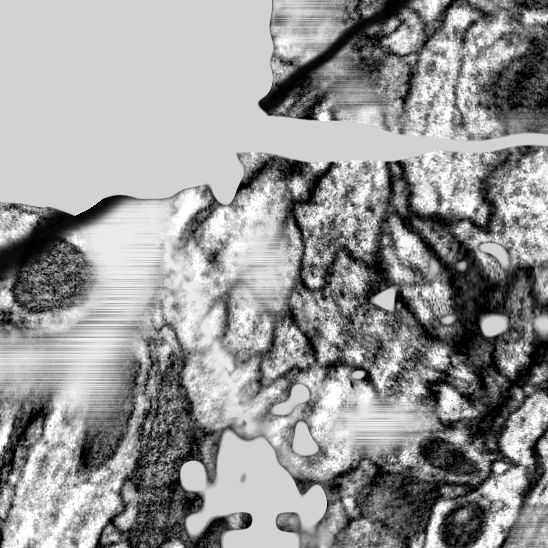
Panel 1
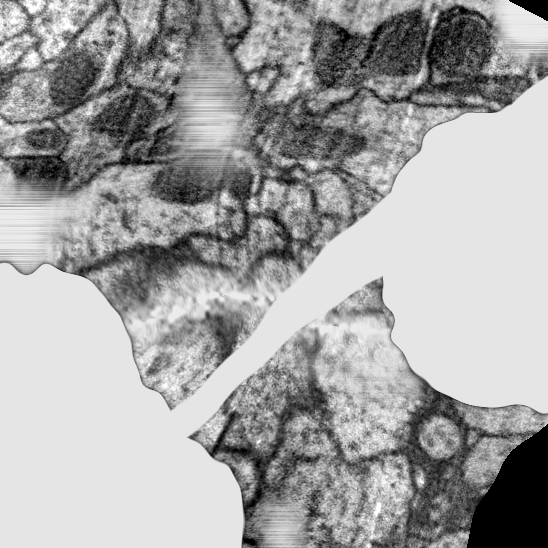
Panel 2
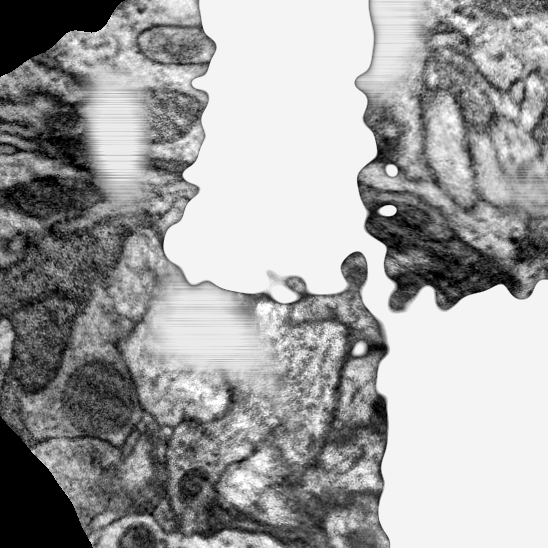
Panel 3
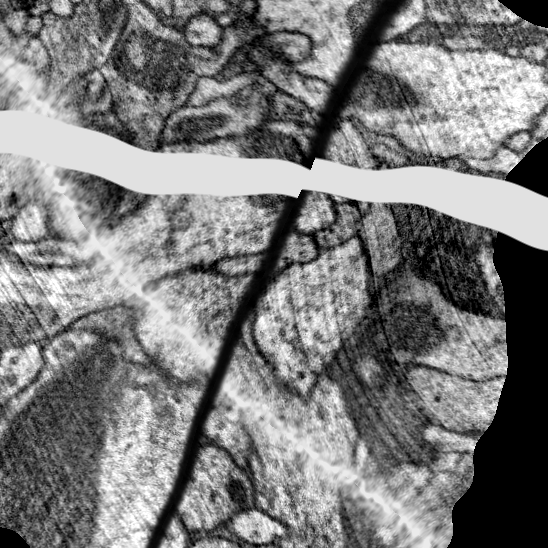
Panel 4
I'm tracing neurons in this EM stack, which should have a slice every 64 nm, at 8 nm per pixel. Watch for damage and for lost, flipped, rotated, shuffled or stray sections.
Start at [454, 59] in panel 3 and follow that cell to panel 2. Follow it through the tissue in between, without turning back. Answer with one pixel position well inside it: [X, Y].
[89, 64]

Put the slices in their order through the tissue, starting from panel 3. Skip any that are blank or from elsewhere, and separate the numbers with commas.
3, 1, 4, 2

